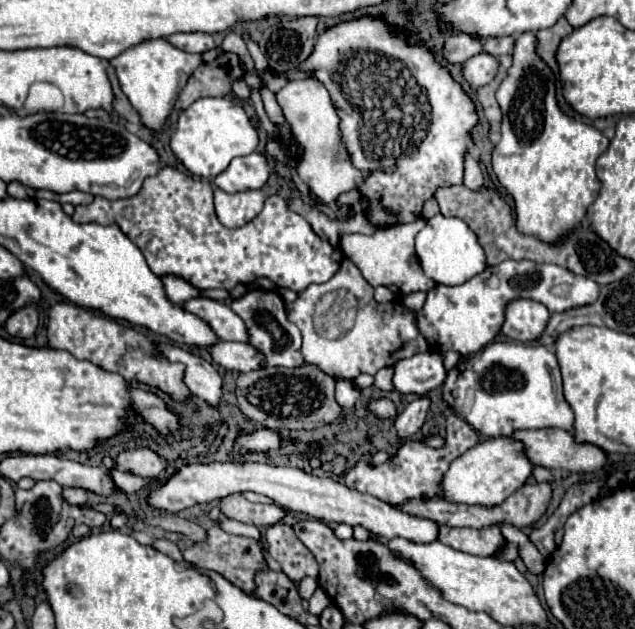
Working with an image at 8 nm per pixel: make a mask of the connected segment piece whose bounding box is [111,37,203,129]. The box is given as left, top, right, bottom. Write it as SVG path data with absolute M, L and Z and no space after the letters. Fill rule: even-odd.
M163 37L141 41L139 45L133 45L121 55L111 59L111 65L117 69L117 77L123 93L129 97L131 105L139 111L143 125L147 125L149 129L163 127L165 119L173 109L175 97L179 95L179 89L187 83L191 69L195 69L195 65L201 65L201 63L203 59L199 53L181 51Z

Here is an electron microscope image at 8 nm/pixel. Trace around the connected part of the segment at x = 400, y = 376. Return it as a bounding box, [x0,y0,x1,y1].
[393,351,447,395]

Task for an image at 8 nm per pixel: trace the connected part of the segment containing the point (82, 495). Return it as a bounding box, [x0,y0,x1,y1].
[63,487,87,505]

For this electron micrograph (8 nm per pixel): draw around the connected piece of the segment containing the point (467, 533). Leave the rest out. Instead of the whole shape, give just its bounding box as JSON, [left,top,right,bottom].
[437,525,505,557]

